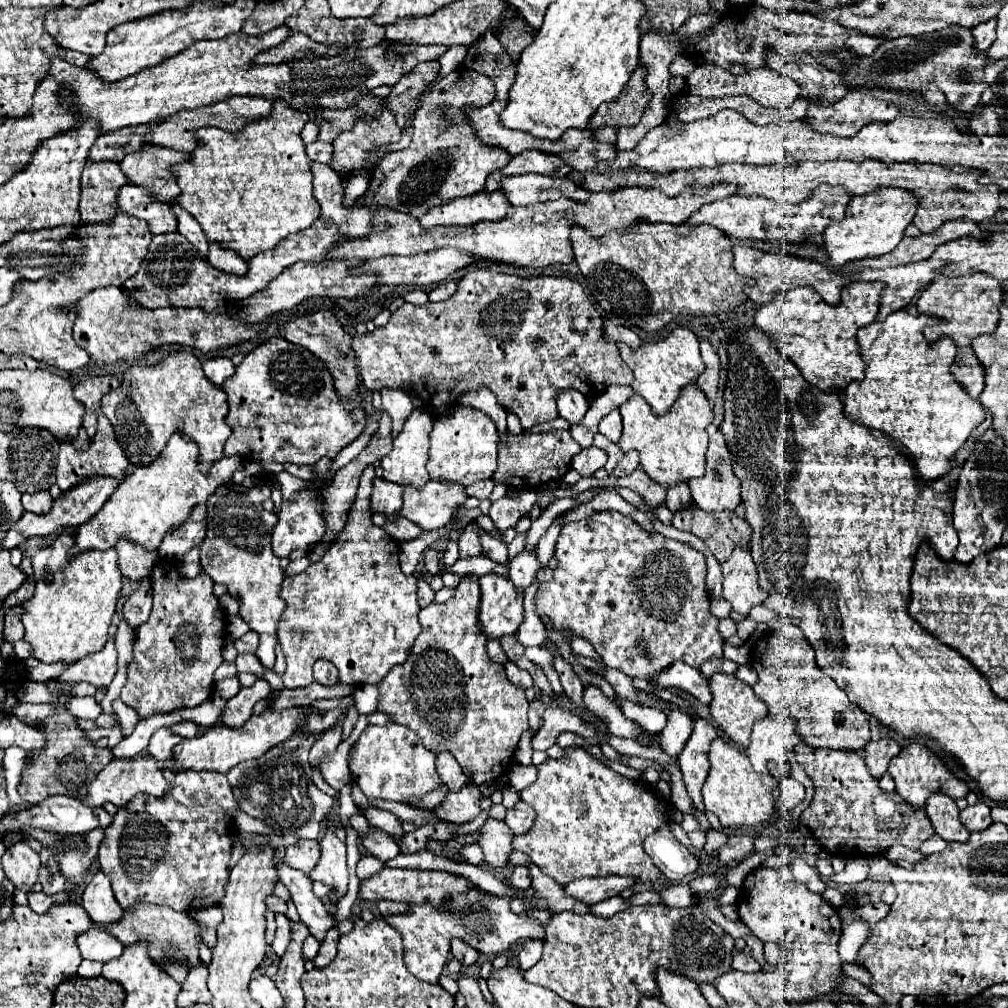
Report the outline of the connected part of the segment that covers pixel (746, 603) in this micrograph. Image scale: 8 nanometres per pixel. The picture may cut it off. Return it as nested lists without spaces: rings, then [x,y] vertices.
[[[736,547],[722,563],[722,595],[732,603],[732,609],[740,615],[760,605],[766,599],[766,593],[756,583],[756,563],[750,557],[748,547]]]

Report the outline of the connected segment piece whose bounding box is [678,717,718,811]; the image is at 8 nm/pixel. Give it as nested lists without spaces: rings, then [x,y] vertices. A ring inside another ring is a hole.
[[[698,717],[694,721],[694,729],[692,729],[692,735],[690,735],[686,747],[678,755],[678,761],[680,761],[680,769],[682,769],[682,775],[684,775],[684,783],[686,783],[688,795],[692,797],[694,805],[700,811],[704,811],[700,789],[702,789],[702,783],[704,783],[704,779],[708,775],[708,767],[710,767],[708,749],[710,749],[712,739],[716,739],[716,737],[718,737],[718,733],[712,727],[712,723],[708,719]]]

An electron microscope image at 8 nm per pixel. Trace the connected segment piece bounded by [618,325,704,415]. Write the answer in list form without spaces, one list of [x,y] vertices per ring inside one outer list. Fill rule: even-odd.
[[[676,325],[664,339],[642,343],[638,349],[618,345],[618,351],[624,363],[634,371],[634,383],[632,383],[634,393],[642,395],[656,415],[664,415],[676,401],[680,389],[684,385],[694,383],[696,377],[704,371],[704,363],[700,359],[700,349],[698,349],[698,339],[684,325]]]

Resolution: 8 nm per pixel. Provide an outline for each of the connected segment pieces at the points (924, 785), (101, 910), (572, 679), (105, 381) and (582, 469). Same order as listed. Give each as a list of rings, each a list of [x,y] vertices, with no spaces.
[[[912,743],[908,747],[902,747],[902,751],[898,753],[898,757],[894,757],[890,761],[888,773],[896,781],[896,793],[906,803],[910,803],[914,807],[924,807],[928,795],[936,793],[936,791],[942,791],[942,793],[950,795],[952,799],[960,799],[960,797],[966,797],[970,793],[968,785],[964,781],[956,779],[956,775],[948,769],[948,765],[930,747],[926,747],[922,743]]]
[[[102,871],[94,873],[92,881],[86,885],[82,893],[82,907],[98,923],[114,923],[122,917],[122,907],[114,899],[110,879],[106,879]]]
[[[556,659],[554,665],[556,665],[554,669],[560,673],[560,681],[562,681],[562,687],[564,687],[566,695],[568,695],[576,705],[584,707],[584,703],[582,703],[582,691],[584,691],[584,685],[582,685],[580,677],[574,673],[572,665],[568,665],[568,663],[562,661],[562,659]]]
[[[90,375],[74,385],[74,395],[86,407],[82,425],[90,437],[96,433],[96,419],[100,415],[100,399],[118,385],[120,385],[120,381],[114,375]]]
[[[588,447],[588,449],[582,449],[578,455],[574,455],[572,467],[574,467],[582,477],[588,477],[588,475],[592,475],[596,469],[604,467],[606,461],[608,461],[608,453],[606,453],[604,449]]]

